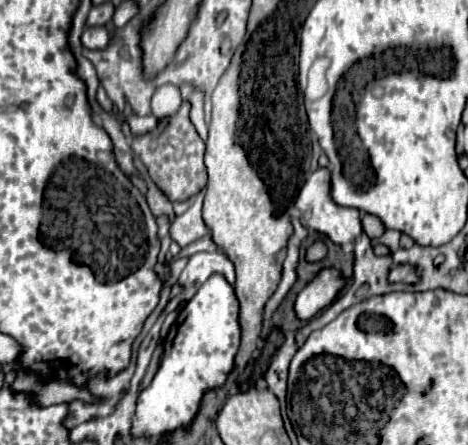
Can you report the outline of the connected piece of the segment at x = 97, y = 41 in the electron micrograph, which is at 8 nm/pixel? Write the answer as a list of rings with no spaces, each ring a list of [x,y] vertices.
[[[101,25],[101,27],[93,27],[93,29],[85,29],[83,35],[81,35],[81,43],[83,47],[87,49],[93,49],[93,51],[101,51],[105,49],[109,43],[111,43],[111,29]]]

